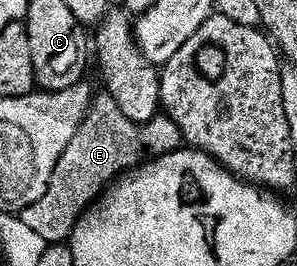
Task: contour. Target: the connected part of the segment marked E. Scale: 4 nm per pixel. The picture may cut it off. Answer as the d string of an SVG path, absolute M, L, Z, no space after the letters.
M94 96L93 103L89 107L89 114L85 116L85 122L79 127L75 139L71 139L71 143L67 143L67 151L63 151L63 155L55 167L55 175L51 175L47 195L43 195L43 199L39 199L39 203L24 209L19 214L21 221L27 223L27 227L31 227L31 231L35 231L35 235L43 235L43 239L47 243L68 242L75 223L79 223L85 210L98 197L102 196L121 174L136 169L144 162L153 161L156 157L174 153L176 149L182 148L182 145L181 128L167 115L158 115L155 120L148 121L146 125L137 125L127 115L123 115L123 111L119 109L119 103L112 96Z

